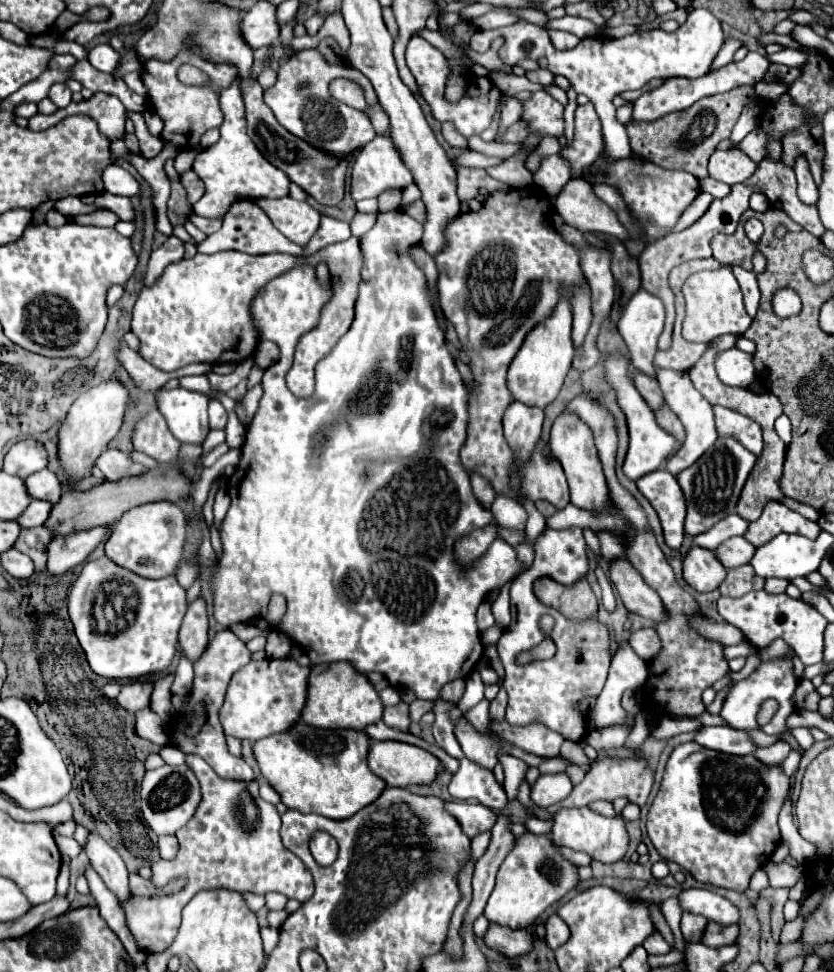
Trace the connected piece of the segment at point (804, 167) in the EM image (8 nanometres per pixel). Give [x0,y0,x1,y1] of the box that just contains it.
[793,154,817,204]

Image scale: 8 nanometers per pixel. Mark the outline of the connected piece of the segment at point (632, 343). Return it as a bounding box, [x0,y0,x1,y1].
[617,288,665,378]

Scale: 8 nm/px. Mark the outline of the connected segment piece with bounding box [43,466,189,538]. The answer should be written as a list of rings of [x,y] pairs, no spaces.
[[[159,466],[153,470],[147,470],[141,478],[125,478],[119,482],[105,482],[97,488],[91,488],[87,492],[79,490],[65,490],[57,504],[53,504],[49,518],[45,520],[45,528],[53,534],[53,538],[69,536],[77,530],[91,530],[97,526],[107,526],[117,522],[129,508],[137,504],[157,502],[157,500],[185,500],[189,496],[189,480],[173,466]]]

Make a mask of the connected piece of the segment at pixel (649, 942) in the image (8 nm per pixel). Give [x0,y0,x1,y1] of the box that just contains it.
[643,932,671,954]

